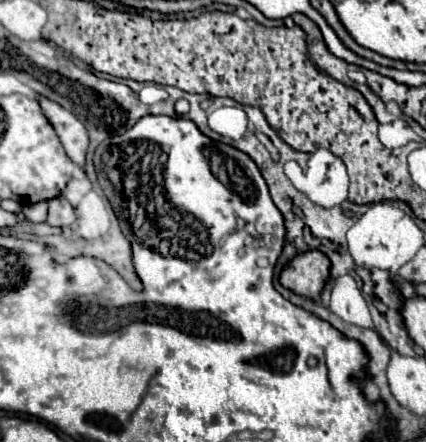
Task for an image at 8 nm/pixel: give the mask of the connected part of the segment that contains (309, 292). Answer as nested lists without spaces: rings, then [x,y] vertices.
[[[318,250],[298,252],[292,256],[288,266],[280,270],[280,284],[300,296],[318,296],[324,282],[328,280],[330,260]]]

